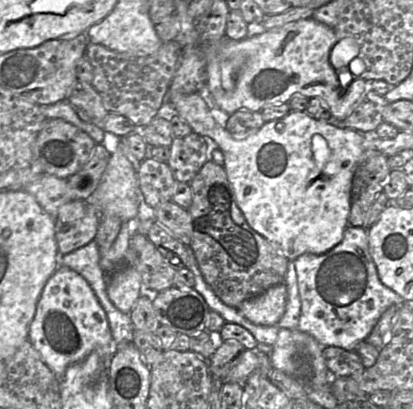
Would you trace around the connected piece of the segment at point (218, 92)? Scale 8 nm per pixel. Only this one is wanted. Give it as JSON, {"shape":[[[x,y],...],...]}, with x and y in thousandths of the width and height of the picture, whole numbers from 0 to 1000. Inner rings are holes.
{"shape":[[[755,42],[576,100],[545,88],[499,110],[499,210],[523,257],[554,281],[581,269],[632,271],[649,257],[692,252],[709,235],[738,235],[775,240],[797,259],[804,293],[828,296],[850,279],[898,198],[860,191],[833,218],[826,213],[801,156],[811,105],[809,71]],[[545,149],[559,149],[567,164],[569,208],[559,222],[542,220],[535,205],[535,154]]]}

